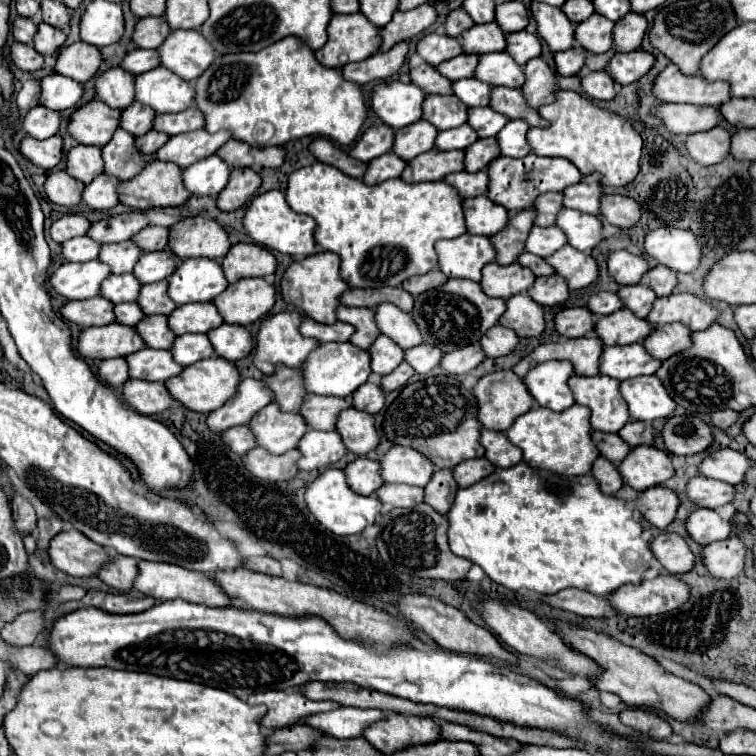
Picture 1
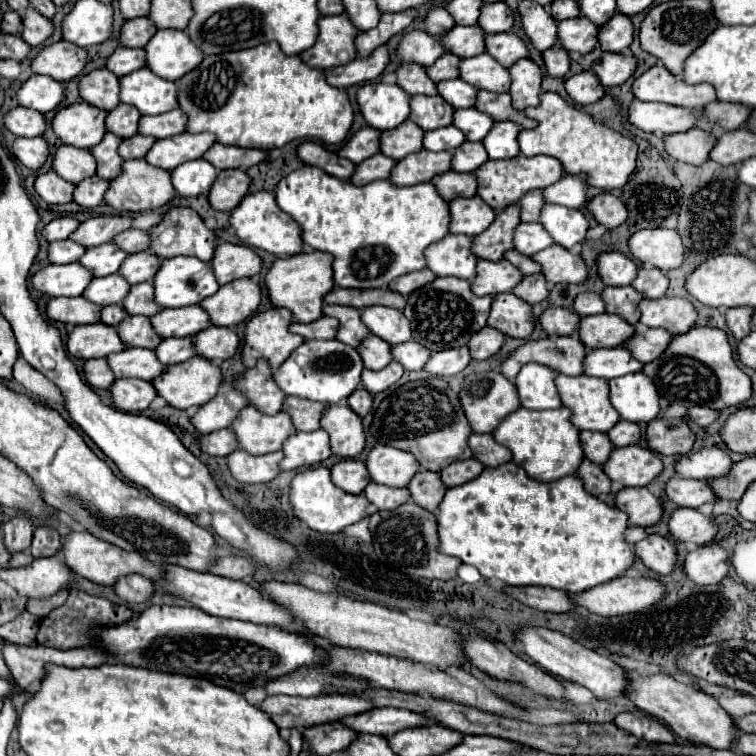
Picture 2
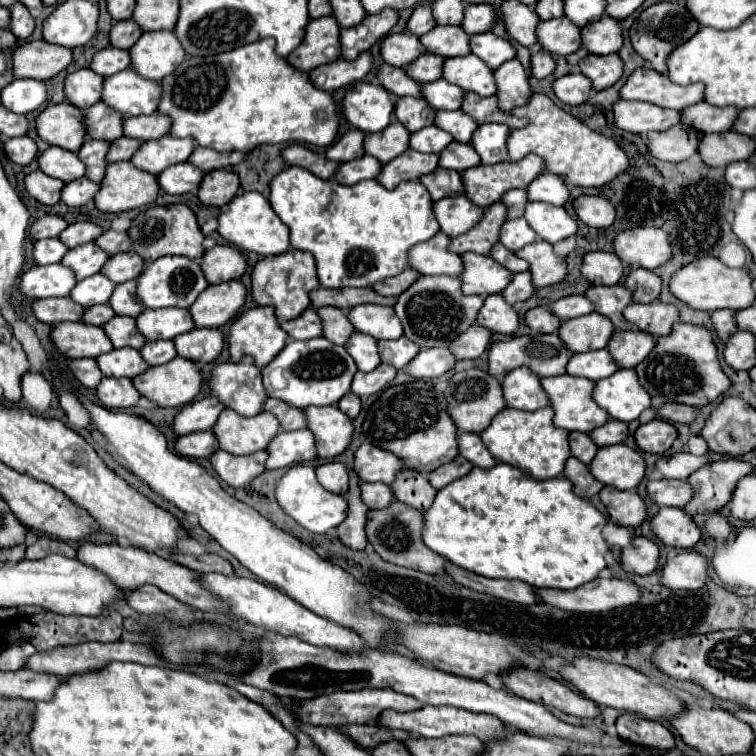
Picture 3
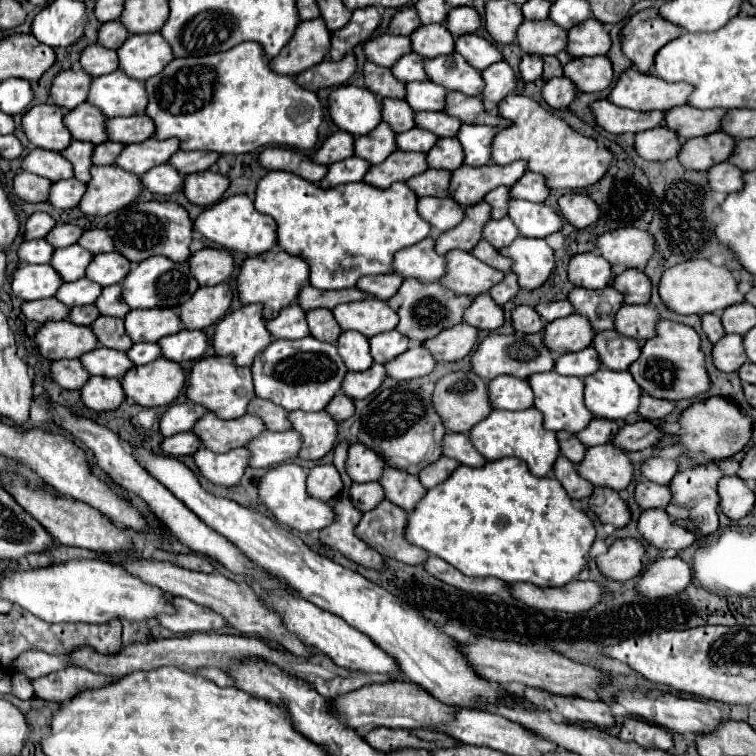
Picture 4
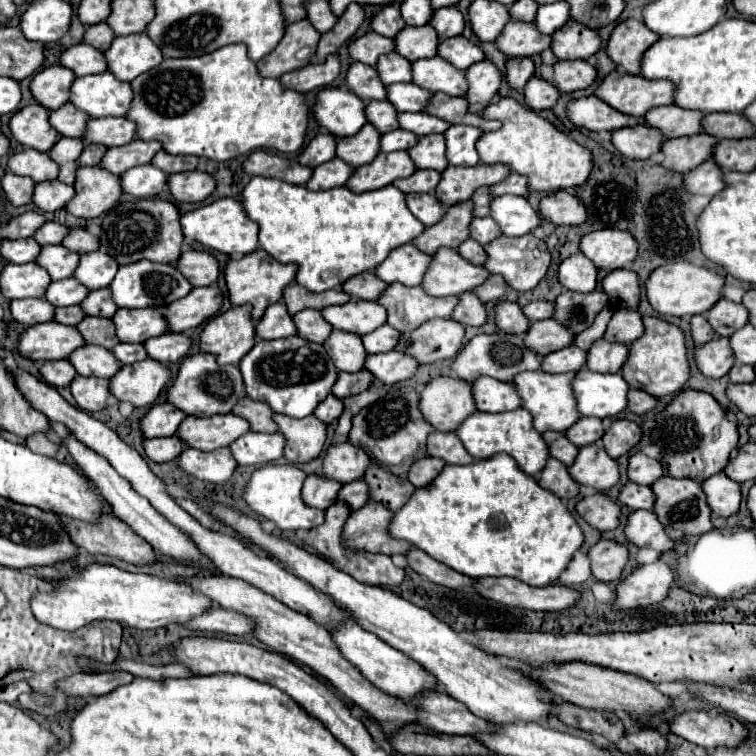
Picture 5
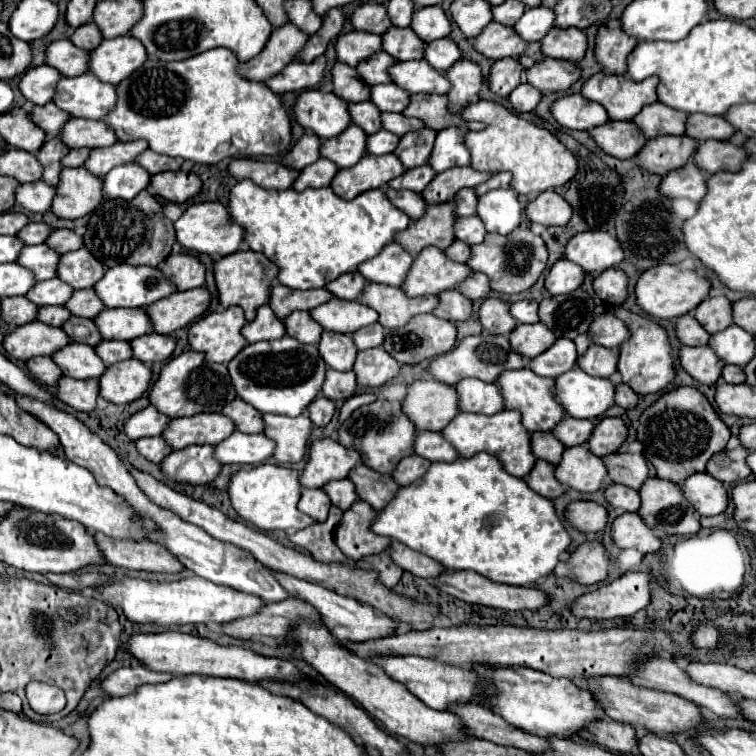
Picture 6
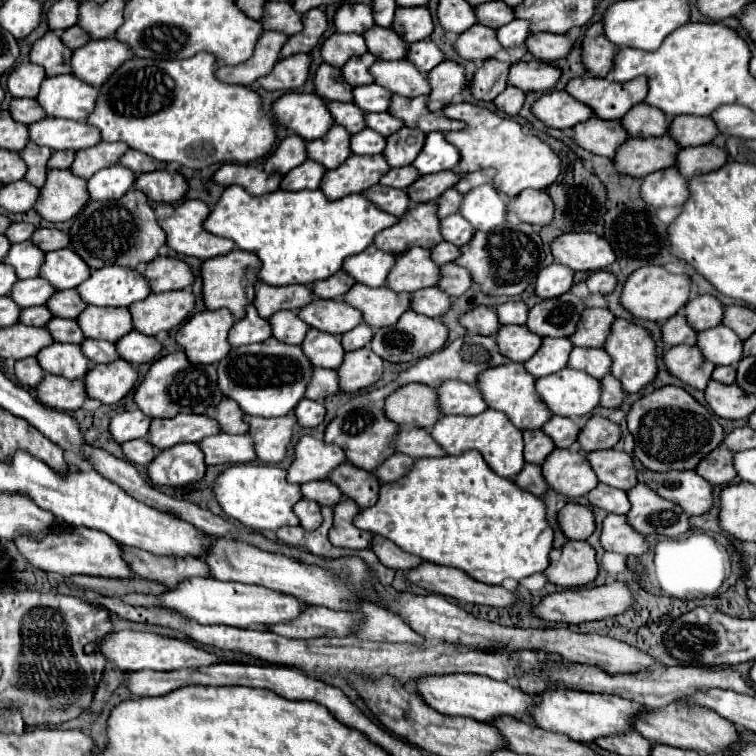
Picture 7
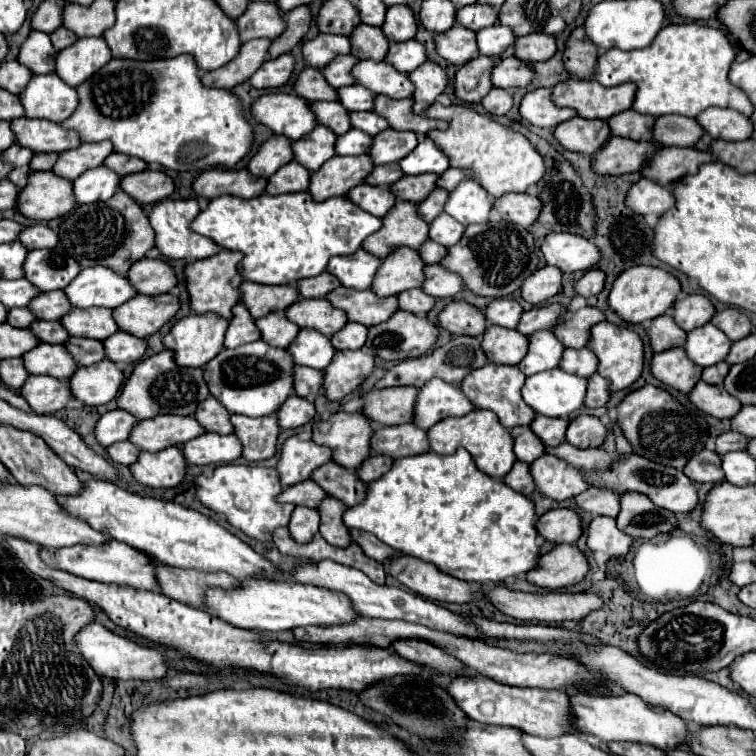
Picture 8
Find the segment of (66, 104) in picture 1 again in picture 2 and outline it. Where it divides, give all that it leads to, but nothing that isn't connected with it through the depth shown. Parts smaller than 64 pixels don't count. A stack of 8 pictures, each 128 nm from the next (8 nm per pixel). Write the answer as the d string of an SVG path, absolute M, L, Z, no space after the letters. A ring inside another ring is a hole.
M30 76L16 92L18 104L38 112L54 110L64 96L64 84L52 80L50 76Z

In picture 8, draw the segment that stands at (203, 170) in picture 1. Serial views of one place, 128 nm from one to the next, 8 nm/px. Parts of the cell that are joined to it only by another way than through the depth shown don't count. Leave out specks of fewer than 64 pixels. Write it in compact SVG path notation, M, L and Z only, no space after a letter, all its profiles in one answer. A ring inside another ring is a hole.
M96 166L80 174L72 182L72 186L74 186L76 204L92 204L92 202L108 200L120 188L120 176L110 168Z

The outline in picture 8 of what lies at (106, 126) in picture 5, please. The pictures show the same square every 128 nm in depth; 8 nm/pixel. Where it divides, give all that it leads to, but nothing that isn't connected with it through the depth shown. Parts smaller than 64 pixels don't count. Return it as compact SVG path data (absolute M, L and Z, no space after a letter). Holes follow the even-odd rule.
M14 118L10 122L16 144L30 148L32 152L64 152L80 146L76 140L76 132L64 132L60 124L52 124L48 120L28 120Z

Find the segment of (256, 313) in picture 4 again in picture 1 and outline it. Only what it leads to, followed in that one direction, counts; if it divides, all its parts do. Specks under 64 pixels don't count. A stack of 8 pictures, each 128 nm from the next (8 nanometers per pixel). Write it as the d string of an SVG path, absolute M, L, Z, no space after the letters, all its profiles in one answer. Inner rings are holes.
M278 312L262 320L256 334L254 366L262 374L272 374L276 364L288 368L300 368L304 356L316 348L316 340L304 338L298 332L300 314L298 312Z

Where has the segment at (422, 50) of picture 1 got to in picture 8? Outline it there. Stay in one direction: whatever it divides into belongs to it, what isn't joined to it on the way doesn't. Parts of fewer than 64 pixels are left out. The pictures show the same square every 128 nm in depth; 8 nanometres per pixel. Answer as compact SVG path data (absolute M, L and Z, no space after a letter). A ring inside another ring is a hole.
M318 34L314 40L306 40L302 44L304 62L312 68L324 68L324 64L328 64L328 60L336 58L338 54L350 54L348 36Z

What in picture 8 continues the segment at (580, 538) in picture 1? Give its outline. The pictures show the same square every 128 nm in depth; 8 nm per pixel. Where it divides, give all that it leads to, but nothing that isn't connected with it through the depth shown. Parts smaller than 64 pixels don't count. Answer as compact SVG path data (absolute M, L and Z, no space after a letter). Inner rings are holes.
M464 448L450 456L424 452L394 460L388 474L366 488L366 498L346 508L342 520L348 528L360 528L378 536L394 550L434 564L440 572L466 582L502 582L508 576L526 574L538 560L538 532L534 528L534 504L530 498L514 492L502 480L480 472Z

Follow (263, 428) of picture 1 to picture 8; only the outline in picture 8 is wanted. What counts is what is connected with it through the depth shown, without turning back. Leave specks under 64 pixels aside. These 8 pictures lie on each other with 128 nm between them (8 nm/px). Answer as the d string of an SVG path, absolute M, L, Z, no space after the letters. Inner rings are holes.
M162 414L148 420L140 420L130 432L130 442L144 452L164 450L168 446L180 446L196 436L200 436L204 428L196 424L192 416L174 416Z

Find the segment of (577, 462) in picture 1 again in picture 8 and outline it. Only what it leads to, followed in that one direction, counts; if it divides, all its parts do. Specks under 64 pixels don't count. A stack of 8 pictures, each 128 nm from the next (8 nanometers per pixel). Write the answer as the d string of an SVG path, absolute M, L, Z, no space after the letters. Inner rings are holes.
M474 408L472 412L468 412L466 416L460 416L460 418L444 418L438 424L434 424L426 434L428 434L430 450L446 456L446 454L454 454L456 448L462 446L474 458L478 470L492 476L492 478L504 478L506 472L516 462L516 456L512 452L510 432L496 420L496 414L490 410L476 410Z

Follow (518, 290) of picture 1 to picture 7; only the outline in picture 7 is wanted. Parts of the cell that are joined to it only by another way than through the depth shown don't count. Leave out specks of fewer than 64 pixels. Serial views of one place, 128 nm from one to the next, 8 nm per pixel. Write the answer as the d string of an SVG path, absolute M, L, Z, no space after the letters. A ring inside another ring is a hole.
M416 246L396 258L386 284L394 292L416 292L436 286L436 280L440 280L440 268L432 262L430 250Z

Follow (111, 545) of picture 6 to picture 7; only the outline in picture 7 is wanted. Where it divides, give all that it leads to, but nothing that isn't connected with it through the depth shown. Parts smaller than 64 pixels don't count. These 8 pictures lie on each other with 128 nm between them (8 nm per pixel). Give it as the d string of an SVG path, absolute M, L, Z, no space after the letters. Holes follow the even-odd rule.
M124 546L122 556L130 564L134 574L146 580L156 580L170 590L176 588L176 584L180 584L184 578L190 578L190 576L208 578L210 576L208 564L192 556L184 560L176 560L174 556L152 556L150 552L128 548L128 546Z

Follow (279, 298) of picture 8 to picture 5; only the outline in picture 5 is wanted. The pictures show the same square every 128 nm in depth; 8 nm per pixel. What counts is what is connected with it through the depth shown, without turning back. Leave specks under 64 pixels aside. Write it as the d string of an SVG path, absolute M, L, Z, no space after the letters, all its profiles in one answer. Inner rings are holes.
M292 282L284 288L284 294L282 294L282 302L286 304L288 312L296 314L300 310L306 310L306 308L314 308L314 310L322 310L326 306L332 306L332 304L346 304L350 300L350 296L346 292L342 292L340 288L332 288L328 292L320 292L320 294L314 294L314 292L308 292L304 286Z

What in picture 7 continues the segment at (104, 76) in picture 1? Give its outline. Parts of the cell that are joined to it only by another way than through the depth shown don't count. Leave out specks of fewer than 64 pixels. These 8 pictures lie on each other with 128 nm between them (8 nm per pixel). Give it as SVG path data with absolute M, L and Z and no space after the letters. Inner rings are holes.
M22 62L12 68L8 74L8 92L14 98L36 98L36 92L40 90L40 80L44 80L44 68L32 64L32 62Z

